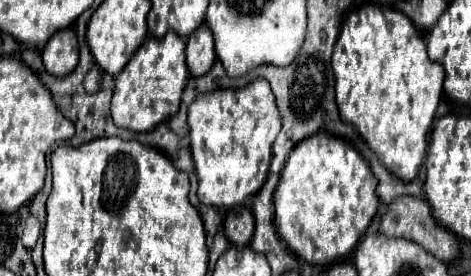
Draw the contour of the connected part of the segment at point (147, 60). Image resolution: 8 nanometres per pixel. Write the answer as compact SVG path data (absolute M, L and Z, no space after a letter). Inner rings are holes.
M172 31L164 39L148 37L136 51L136 55L128 61L124 71L120 71L120 75L116 77L112 97L114 123L118 127L126 127L132 131L152 131L166 117L178 113L186 79L186 41Z

